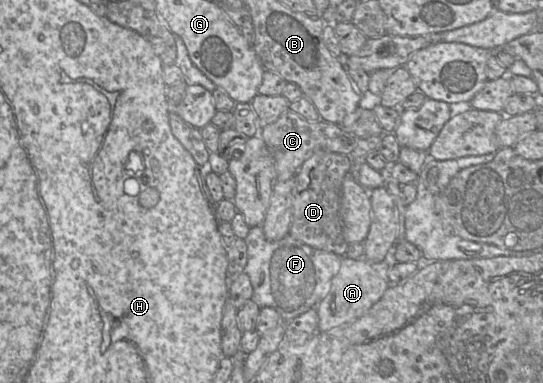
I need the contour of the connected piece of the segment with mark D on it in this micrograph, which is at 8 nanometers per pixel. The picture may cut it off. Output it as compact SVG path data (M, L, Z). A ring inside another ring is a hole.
M316 151L301 165L293 189L293 220L289 231L293 238L316 249L341 257L346 255L349 243L342 232L340 204L343 180L350 174L351 163L349 155Z

